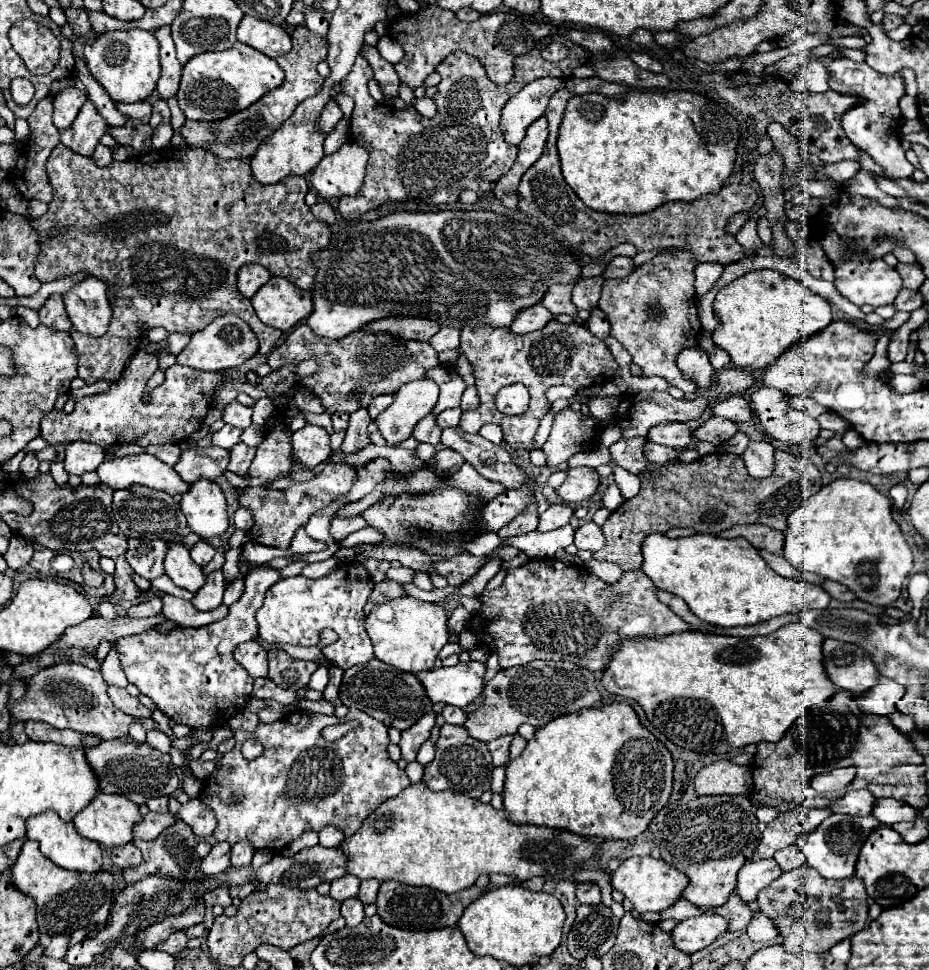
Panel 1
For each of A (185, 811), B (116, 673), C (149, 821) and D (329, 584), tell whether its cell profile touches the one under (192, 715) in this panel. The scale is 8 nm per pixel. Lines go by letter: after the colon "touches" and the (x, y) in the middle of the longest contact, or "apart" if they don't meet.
A: apart
B: touches (121, 663)
C: apart
D: touches (261, 606)

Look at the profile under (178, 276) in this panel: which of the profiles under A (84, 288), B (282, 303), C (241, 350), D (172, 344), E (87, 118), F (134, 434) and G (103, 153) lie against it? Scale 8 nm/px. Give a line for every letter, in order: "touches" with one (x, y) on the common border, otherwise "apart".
A: touches (107, 328)
B: touches (261, 320)
C: touches (241, 319)
D: touches (181, 331)
E: touches (74, 151)
F: touches (125, 364)
G: touches (100, 165)

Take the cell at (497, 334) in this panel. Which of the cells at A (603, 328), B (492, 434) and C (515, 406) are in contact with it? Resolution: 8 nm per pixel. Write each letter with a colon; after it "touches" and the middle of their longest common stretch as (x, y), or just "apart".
A: touches (592, 333)
B: touches (493, 423)
C: touches (509, 385)

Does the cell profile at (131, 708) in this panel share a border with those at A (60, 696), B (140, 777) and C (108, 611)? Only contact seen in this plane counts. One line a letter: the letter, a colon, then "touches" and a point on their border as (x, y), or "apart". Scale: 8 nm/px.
A: touches (120, 709)
B: apart
C: apart

